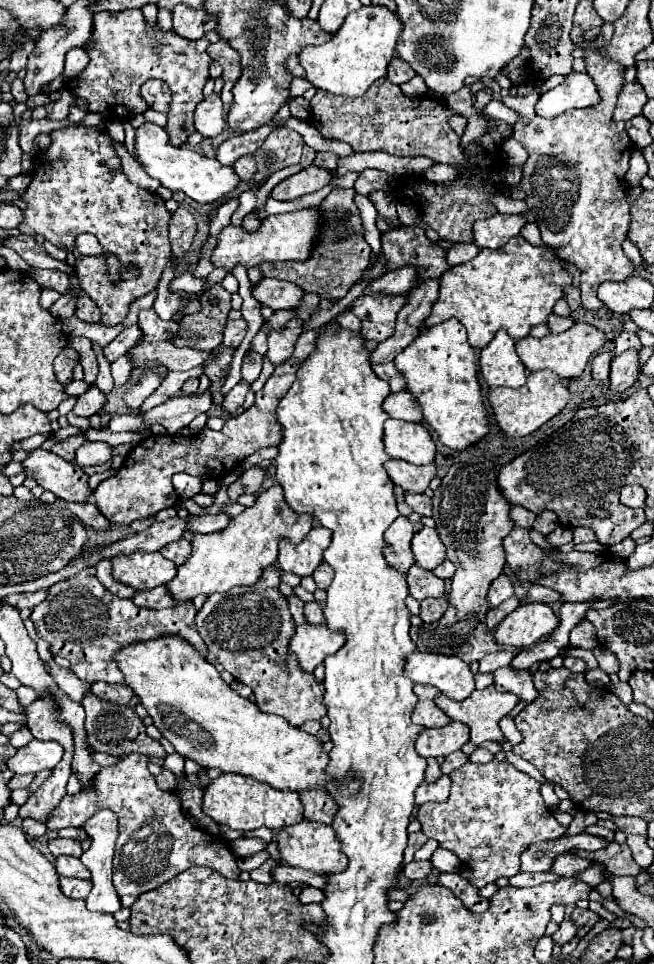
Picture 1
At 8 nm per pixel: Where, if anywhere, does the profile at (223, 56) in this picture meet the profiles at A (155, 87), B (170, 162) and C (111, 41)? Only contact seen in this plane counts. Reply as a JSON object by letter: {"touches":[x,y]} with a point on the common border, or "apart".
{"A":"apart","B":"apart","C":{"touches":[208,53]}}

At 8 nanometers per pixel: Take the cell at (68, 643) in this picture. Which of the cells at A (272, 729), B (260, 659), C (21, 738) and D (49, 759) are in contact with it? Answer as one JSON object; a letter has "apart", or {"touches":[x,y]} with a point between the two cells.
{"A":{"touches":[152,639]},"B":{"touches":[199,633]},"C":"apart","D":"apart"}

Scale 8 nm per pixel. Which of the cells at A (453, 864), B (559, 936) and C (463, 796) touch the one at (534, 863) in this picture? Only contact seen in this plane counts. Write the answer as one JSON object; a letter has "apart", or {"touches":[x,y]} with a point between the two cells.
{"A":"apart","B":"apart","C":{"touches":[534,843]}}

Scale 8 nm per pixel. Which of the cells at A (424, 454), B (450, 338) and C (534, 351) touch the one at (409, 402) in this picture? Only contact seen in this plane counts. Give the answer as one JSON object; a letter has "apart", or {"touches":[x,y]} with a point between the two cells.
{"A":{"touches":[405,420]},"B":{"touches":[417,401]},"C":"apart"}

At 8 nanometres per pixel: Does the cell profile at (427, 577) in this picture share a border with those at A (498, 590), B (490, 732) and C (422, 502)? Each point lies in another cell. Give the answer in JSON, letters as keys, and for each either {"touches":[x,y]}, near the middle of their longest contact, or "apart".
{"A":"apart","B":"apart","C":"apart"}

